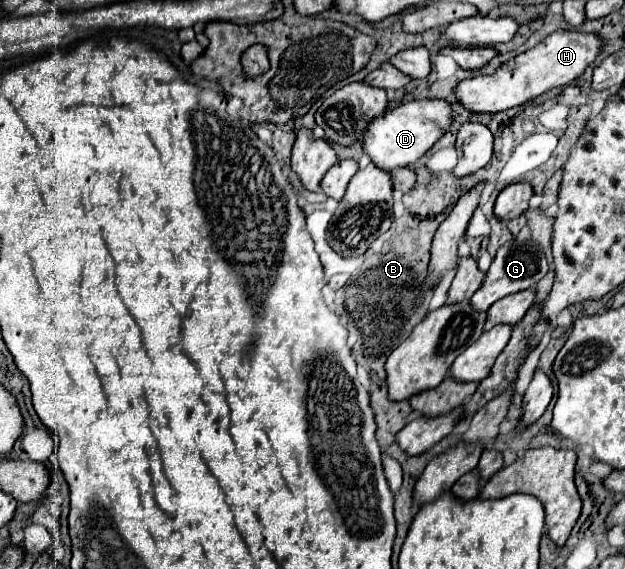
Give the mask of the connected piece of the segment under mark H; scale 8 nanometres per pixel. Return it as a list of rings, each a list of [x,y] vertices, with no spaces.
[[[559,30],[547,36],[535,48],[511,58],[501,64],[491,76],[477,76],[457,84],[457,100],[473,112],[501,112],[521,106],[557,86],[565,86],[585,72],[585,68],[595,60],[601,48],[601,38],[595,34],[581,34],[571,30]]]

